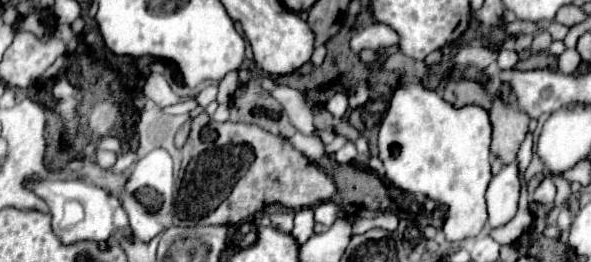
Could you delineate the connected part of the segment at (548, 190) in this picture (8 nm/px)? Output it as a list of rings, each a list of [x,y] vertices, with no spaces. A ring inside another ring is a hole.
[[[544,179],[540,183],[540,187],[534,191],[532,201],[540,203],[540,205],[550,205],[550,203],[554,203],[554,195],[556,195],[556,187],[554,187],[552,179]]]

